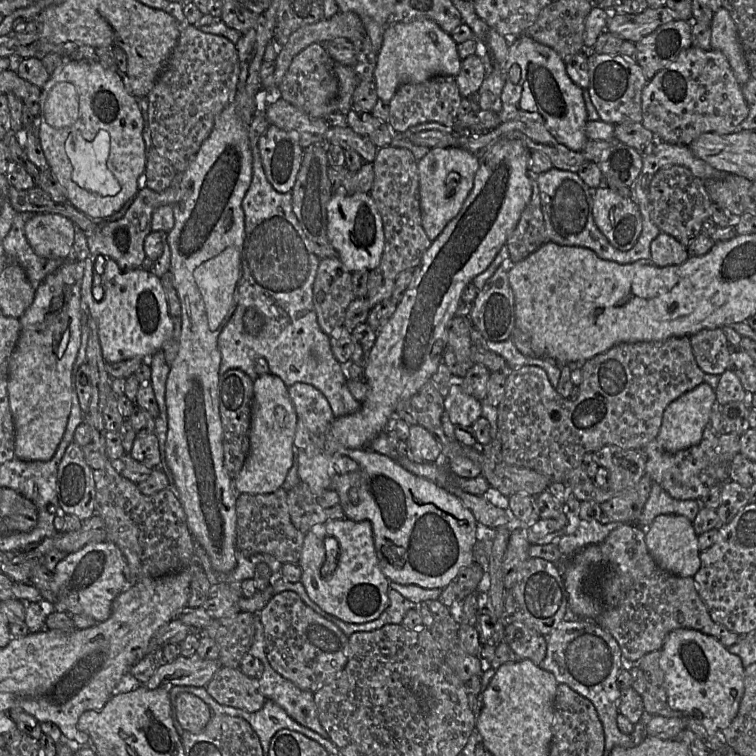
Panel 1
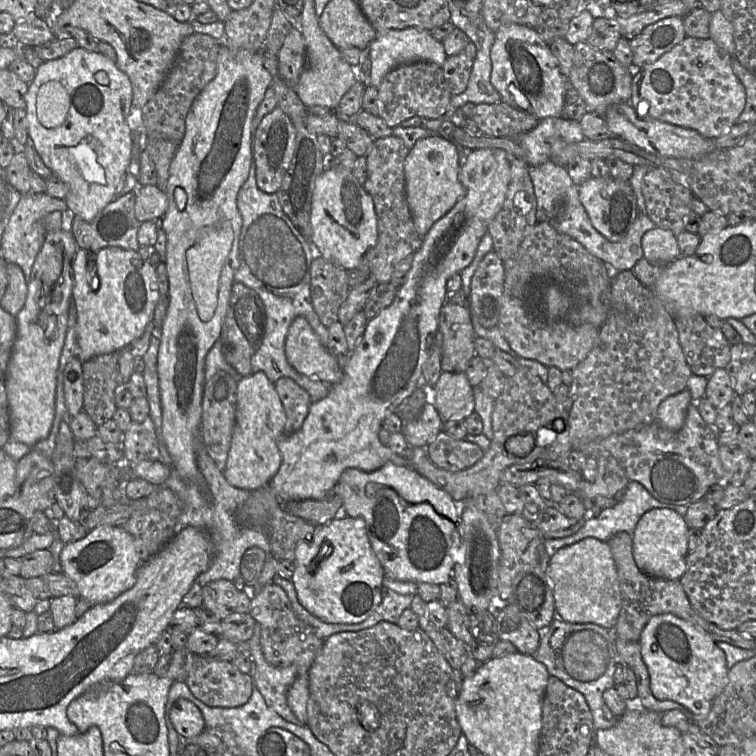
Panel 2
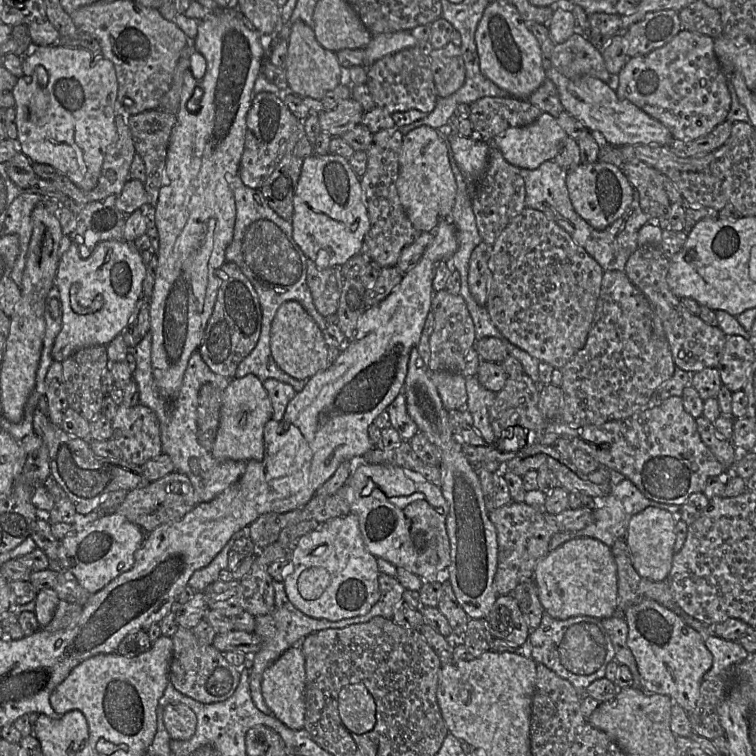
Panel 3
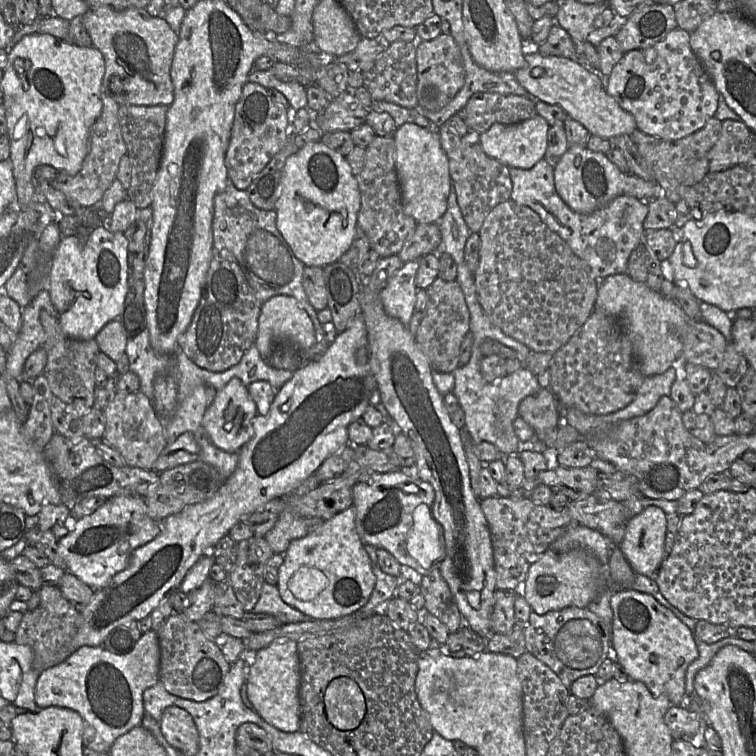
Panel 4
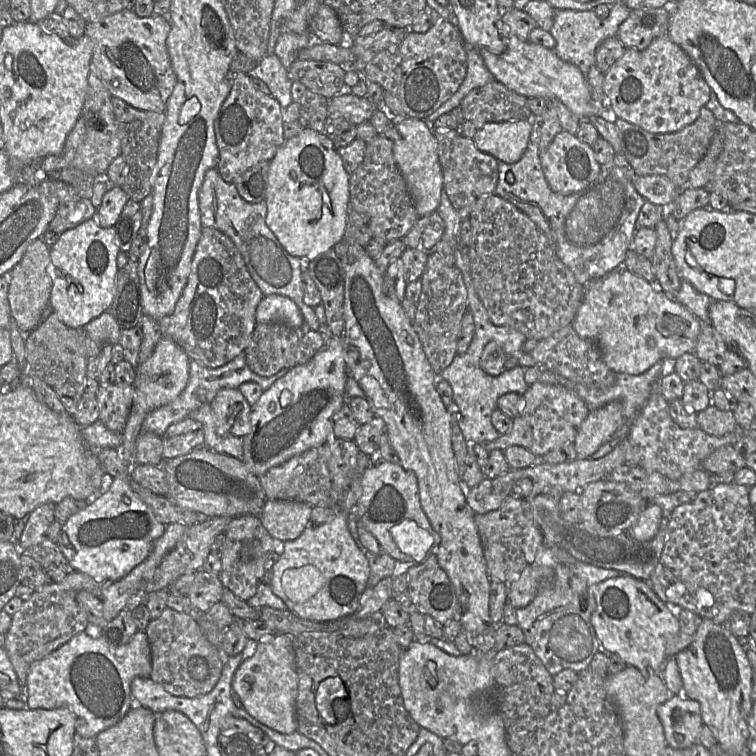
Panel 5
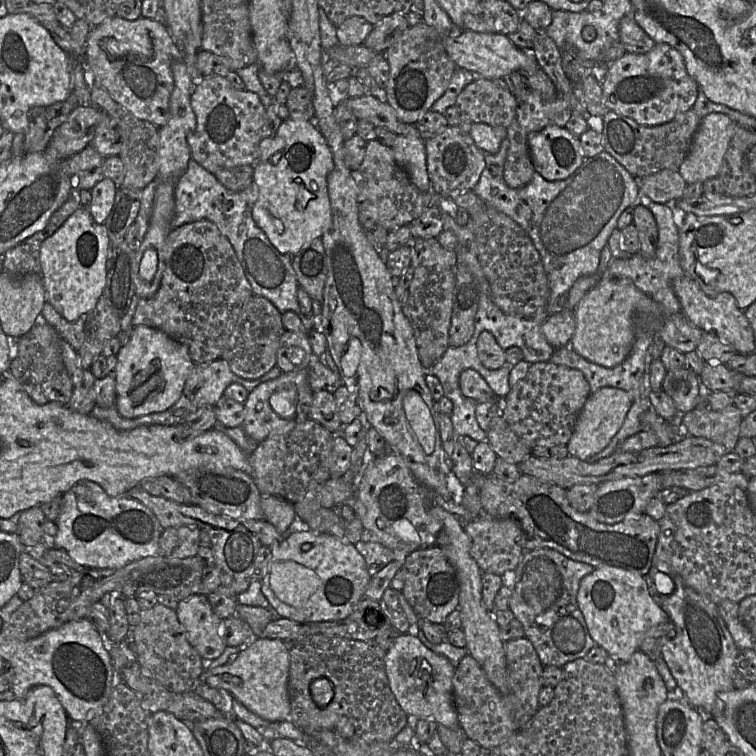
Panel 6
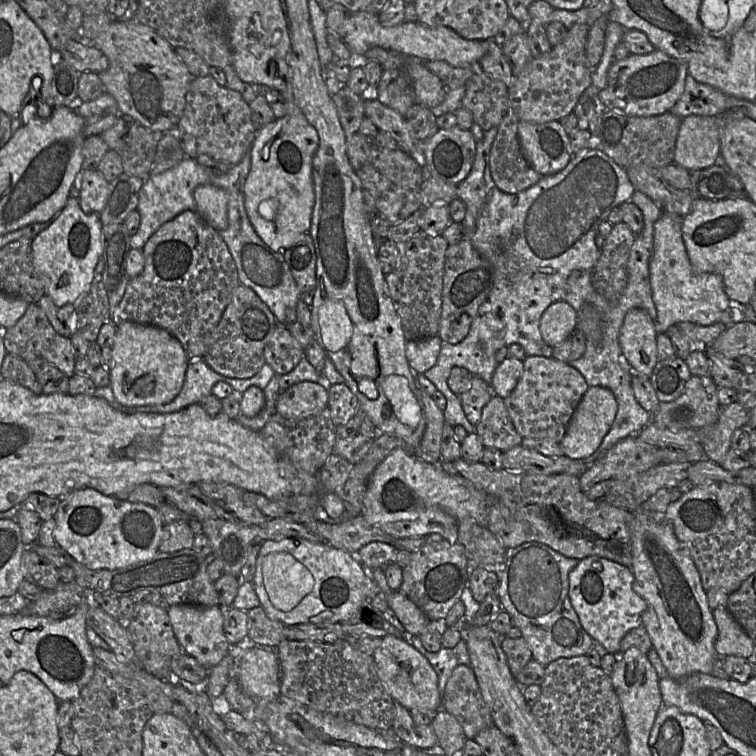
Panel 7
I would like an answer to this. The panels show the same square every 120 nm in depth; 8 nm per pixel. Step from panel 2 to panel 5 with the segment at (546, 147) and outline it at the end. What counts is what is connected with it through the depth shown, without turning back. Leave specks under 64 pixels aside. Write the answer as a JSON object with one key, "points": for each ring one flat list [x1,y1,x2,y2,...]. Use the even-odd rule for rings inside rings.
{"points":[[528,119,486,123,475,133,476,147,498,161,518,162,529,146,531,124]]}

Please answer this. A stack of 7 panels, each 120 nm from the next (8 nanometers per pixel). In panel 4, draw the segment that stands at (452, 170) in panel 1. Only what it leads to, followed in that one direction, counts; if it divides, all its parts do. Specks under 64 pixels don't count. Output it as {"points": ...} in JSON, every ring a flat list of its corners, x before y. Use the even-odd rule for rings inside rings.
{"points":[[407,122,397,128,393,137,395,167,404,211,417,224,438,223,447,209,447,199,452,184,449,162,439,136,417,124]]}

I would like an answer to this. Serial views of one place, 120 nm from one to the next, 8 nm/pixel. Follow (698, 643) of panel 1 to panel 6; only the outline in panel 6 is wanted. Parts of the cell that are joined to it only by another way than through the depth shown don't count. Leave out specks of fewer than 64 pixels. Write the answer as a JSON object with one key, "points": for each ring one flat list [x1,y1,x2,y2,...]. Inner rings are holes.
{"points":[[614,566,595,567,595,570,592,573,588,574,581,580,580,587,579,587,579,590,577,593,577,603,578,603,578,606,584,616,589,633,590,633,591,637,593,638,593,640,596,642,596,644,599,645,600,647,602,647,603,649,605,649,607,651,608,655,617,657,623,663,627,662,631,658,631,656,633,655,634,652,636,652,637,650,640,650,639,649,640,643,643,640,645,633,649,629,651,629,657,625,669,622,668,615,658,605,658,603,654,600,653,596,651,595,646,578,644,576,640,575,636,571,630,571,630,570,626,570,626,569,619,568,619,567,614,567]]}

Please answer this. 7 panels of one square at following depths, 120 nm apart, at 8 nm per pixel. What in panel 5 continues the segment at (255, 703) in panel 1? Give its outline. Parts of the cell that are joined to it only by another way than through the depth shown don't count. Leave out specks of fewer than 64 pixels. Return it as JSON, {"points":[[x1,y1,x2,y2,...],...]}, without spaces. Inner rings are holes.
{"points":[[166,607,158,618,149,621,144,632,151,649,151,680,174,696,189,698,205,695,215,687,222,674,224,655,207,640,194,611,177,612]]}

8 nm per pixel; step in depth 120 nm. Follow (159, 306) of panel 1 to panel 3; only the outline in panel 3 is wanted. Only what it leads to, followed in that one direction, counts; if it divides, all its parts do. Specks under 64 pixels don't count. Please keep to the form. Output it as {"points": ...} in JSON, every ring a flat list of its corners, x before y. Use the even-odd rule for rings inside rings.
{"points":[[102,241,88,258,82,258,78,245,71,242,61,255,55,278,61,300,62,328,53,344,53,360,62,362,84,347,106,346,121,334,143,295,145,275,145,264,134,243]]}

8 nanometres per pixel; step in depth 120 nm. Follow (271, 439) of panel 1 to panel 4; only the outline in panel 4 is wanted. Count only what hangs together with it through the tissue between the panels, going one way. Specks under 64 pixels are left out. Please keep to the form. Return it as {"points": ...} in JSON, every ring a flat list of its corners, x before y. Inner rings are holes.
{"points":[[232,378,219,391,203,417,203,426,211,441,227,452,239,452,254,435,253,420,258,415,257,407,247,386,240,379]]}

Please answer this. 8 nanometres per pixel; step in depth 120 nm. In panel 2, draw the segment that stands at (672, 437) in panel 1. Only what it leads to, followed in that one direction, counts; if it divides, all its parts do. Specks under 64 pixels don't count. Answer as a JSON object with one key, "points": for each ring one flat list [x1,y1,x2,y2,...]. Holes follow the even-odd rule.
{"points":[[687,389,667,397,658,406,656,423,670,431,680,430,691,403,691,395]]}

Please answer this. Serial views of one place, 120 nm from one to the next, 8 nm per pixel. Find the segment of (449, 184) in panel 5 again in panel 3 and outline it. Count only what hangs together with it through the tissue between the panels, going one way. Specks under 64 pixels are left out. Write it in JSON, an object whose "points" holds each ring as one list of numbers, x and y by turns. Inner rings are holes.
{"points":[[492,145,484,173,477,181,467,182,467,188,482,242,492,246,510,221,526,208,525,183,520,168,507,162,501,152]]}

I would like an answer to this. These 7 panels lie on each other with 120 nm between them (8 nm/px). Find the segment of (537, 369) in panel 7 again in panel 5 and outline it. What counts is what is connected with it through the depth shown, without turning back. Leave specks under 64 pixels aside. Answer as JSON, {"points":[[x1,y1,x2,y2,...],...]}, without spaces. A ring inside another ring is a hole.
{"points":[[537,381,529,385,522,397,523,408,513,419,512,428,507,433,500,434,495,441,481,442,487,451,494,449,504,451,510,446,517,445,542,457,551,450,574,443,581,424,590,412,582,399,562,385,544,384]]}

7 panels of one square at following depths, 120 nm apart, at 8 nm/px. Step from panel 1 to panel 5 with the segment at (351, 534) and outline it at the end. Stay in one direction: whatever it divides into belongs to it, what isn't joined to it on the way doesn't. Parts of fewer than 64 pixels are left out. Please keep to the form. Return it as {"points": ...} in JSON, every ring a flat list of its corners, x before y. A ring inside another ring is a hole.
{"points":[[361,478,354,479,345,491,341,503,337,506,336,515,329,522,320,525,310,523,297,539,284,542,283,552,273,566,273,578,270,586,273,593,283,600,287,610,302,619,329,622,351,616,357,610,360,597,368,587,369,561,358,548,348,527,348,516,361,495]]}

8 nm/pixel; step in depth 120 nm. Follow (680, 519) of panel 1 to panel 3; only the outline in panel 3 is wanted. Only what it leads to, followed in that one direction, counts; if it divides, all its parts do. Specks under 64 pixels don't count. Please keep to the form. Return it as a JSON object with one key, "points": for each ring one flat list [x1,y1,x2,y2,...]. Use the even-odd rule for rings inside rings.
{"points":[[647,507,631,518,625,540,632,565,640,576,653,582,666,581,675,555,675,525,676,519,670,512,655,507]]}

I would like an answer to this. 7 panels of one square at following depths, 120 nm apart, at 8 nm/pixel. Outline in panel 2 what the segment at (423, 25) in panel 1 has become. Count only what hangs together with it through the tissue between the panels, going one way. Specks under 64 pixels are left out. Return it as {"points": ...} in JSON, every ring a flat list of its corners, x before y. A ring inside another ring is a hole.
{"points":[[417,27,390,29,377,33,377,36,368,46,368,50,371,60,370,80,376,88,380,85,384,76,400,64,414,61,430,61,441,67,448,57,441,41,436,40,428,30]]}

